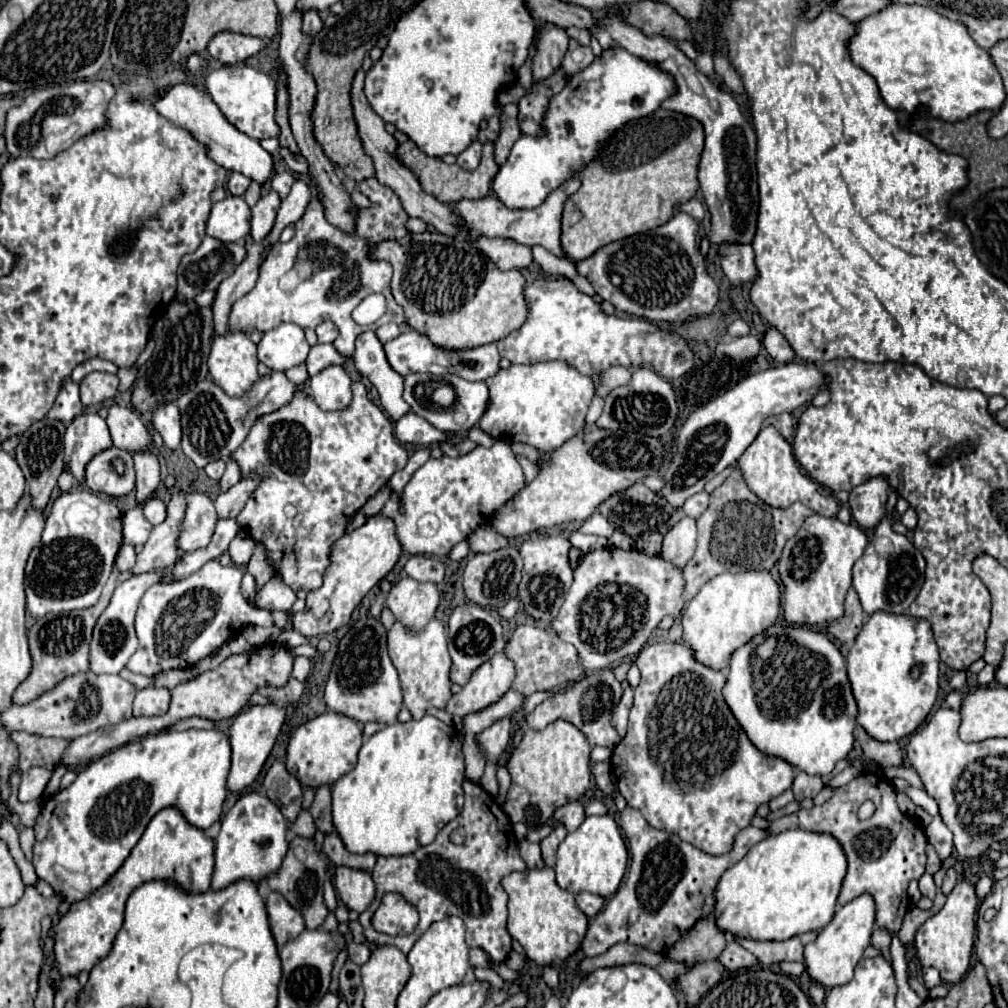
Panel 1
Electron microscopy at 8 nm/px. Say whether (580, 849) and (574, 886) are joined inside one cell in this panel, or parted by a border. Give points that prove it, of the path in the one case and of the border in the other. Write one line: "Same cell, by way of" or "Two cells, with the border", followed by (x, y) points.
Same cell, by way of (580, 876)

